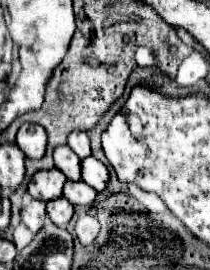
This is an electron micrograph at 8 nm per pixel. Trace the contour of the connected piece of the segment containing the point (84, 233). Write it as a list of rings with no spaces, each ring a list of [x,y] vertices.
[[[82,215],[82,217],[78,217],[76,227],[74,227],[76,237],[78,237],[78,241],[80,241],[82,245],[90,245],[90,243],[94,241],[94,237],[98,235],[98,229],[100,229],[100,223],[98,223],[92,215]]]

